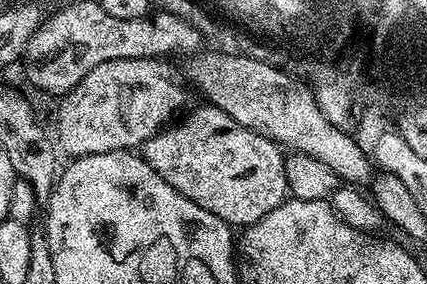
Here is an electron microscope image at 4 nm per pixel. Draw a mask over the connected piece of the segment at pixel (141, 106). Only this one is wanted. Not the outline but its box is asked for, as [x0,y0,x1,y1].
[57,57,186,158]

